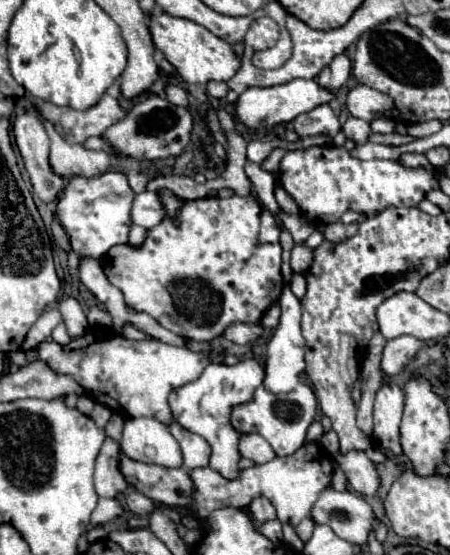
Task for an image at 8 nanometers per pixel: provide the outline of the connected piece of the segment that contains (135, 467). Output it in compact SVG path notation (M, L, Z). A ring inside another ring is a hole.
M120 455L120 471L142 495L166 507L190 507L194 503L194 483L182 467L160 467L132 461Z

